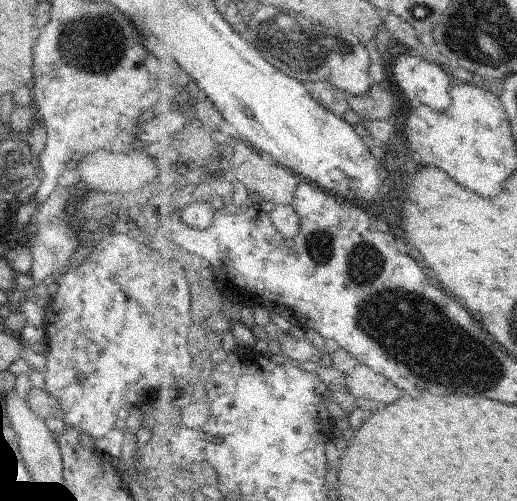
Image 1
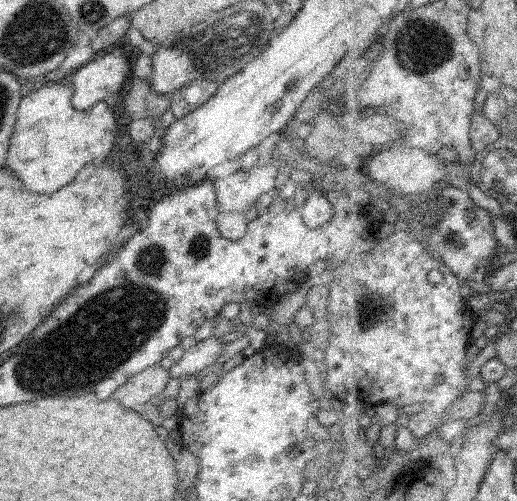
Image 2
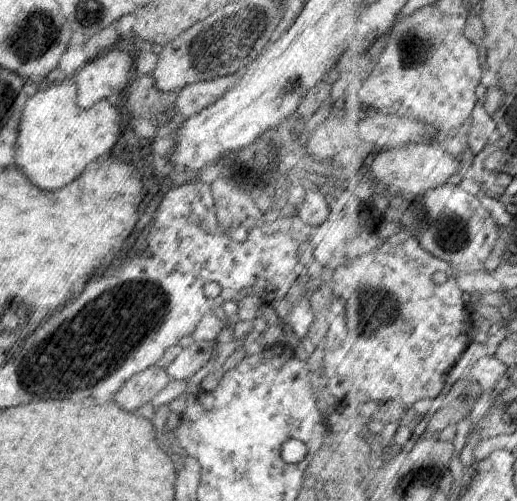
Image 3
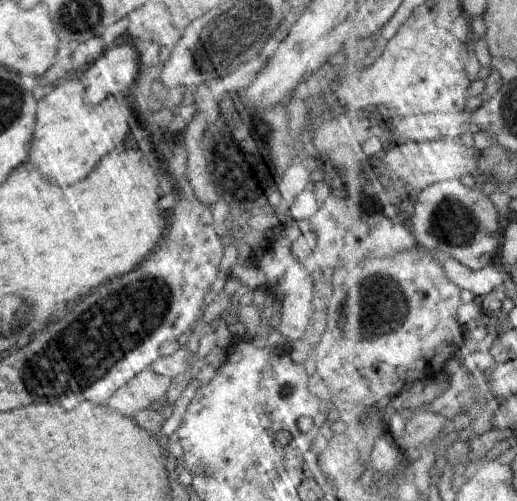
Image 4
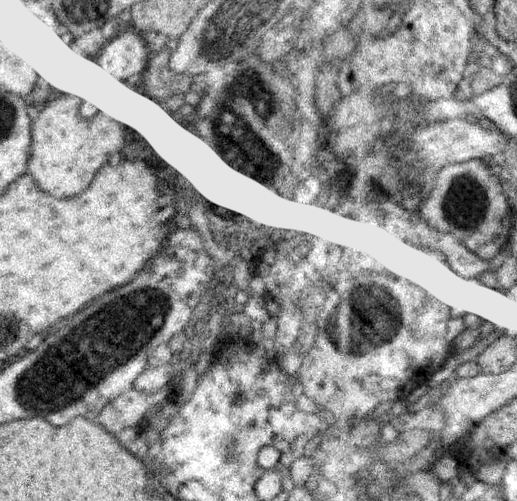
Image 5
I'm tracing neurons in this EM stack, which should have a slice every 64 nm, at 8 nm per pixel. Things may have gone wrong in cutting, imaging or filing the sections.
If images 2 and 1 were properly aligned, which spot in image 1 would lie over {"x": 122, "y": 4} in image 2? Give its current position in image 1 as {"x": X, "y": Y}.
{"x": 394, "y": 4}

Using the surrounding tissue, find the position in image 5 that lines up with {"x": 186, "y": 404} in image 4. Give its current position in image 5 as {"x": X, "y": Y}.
{"x": 176, "y": 421}

